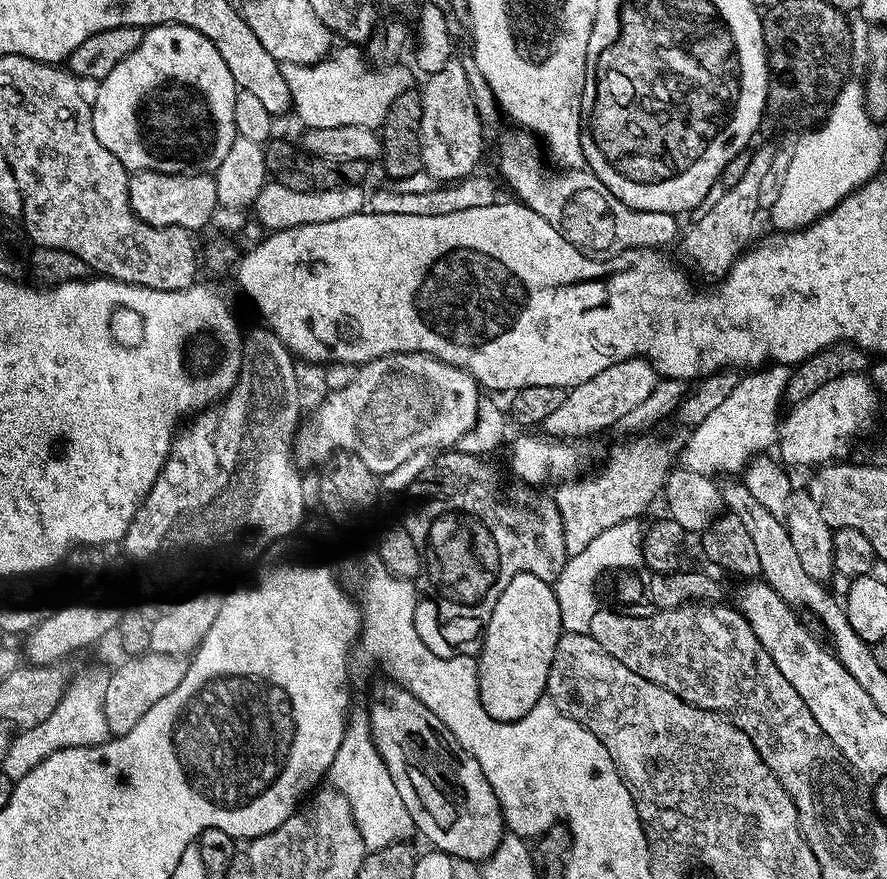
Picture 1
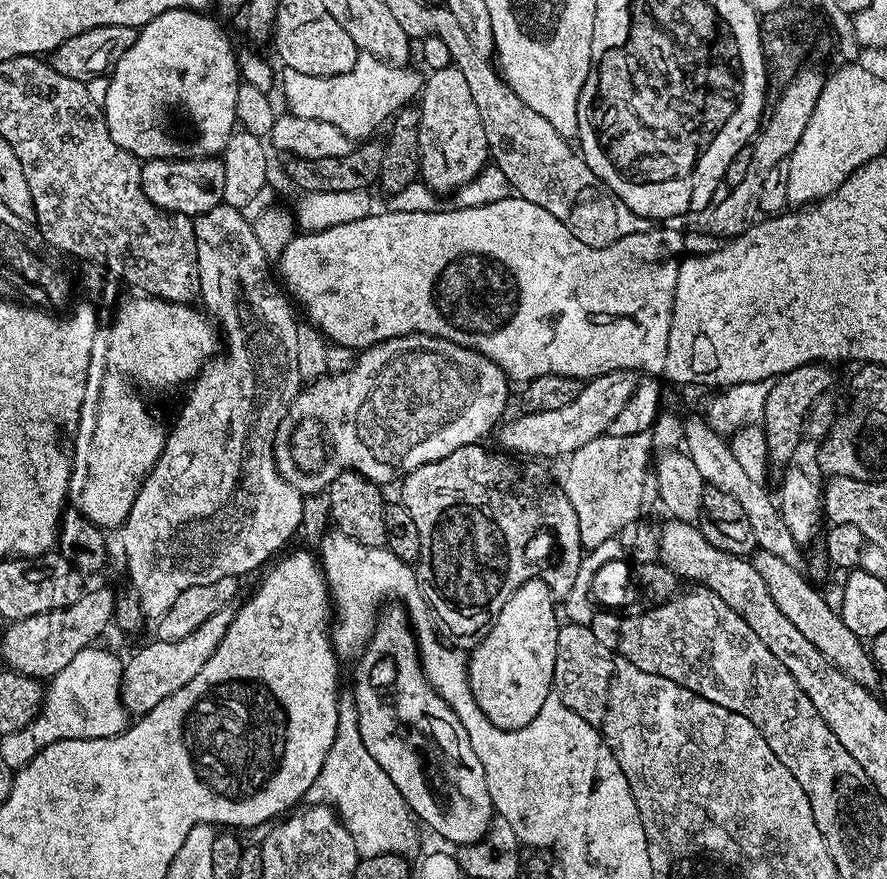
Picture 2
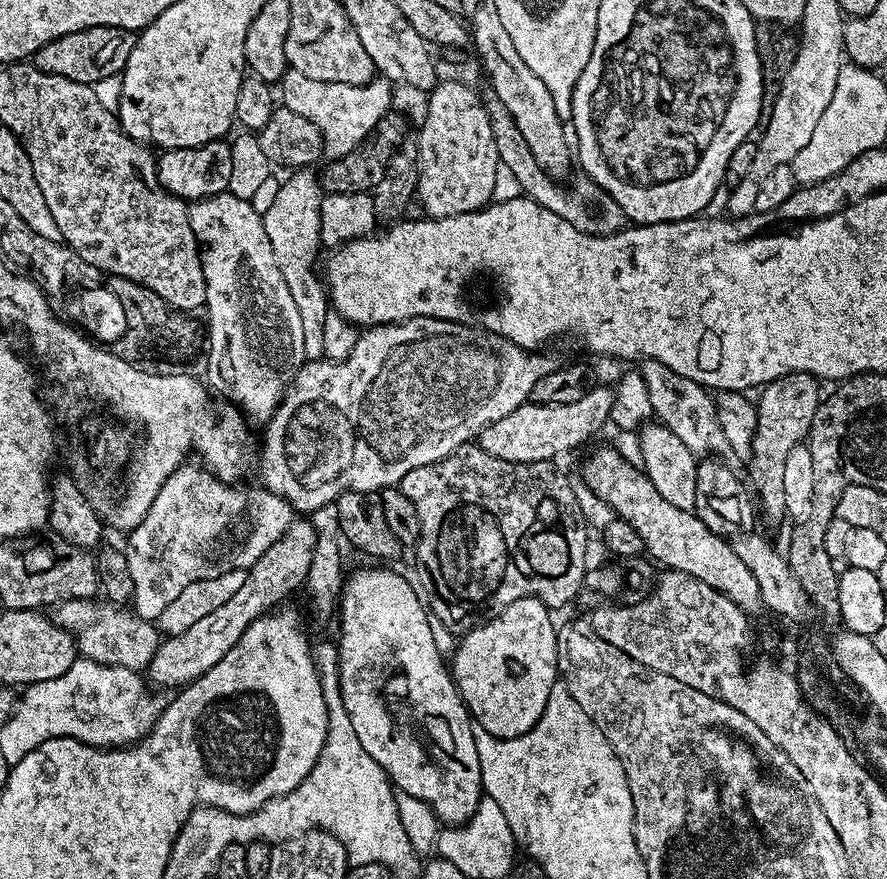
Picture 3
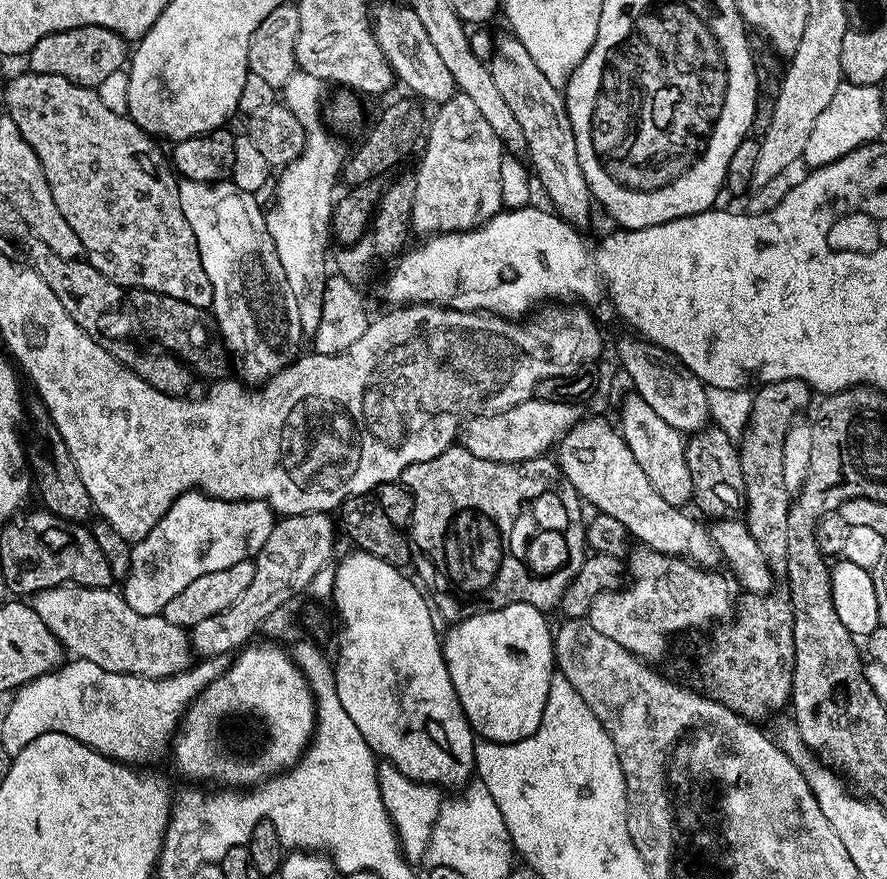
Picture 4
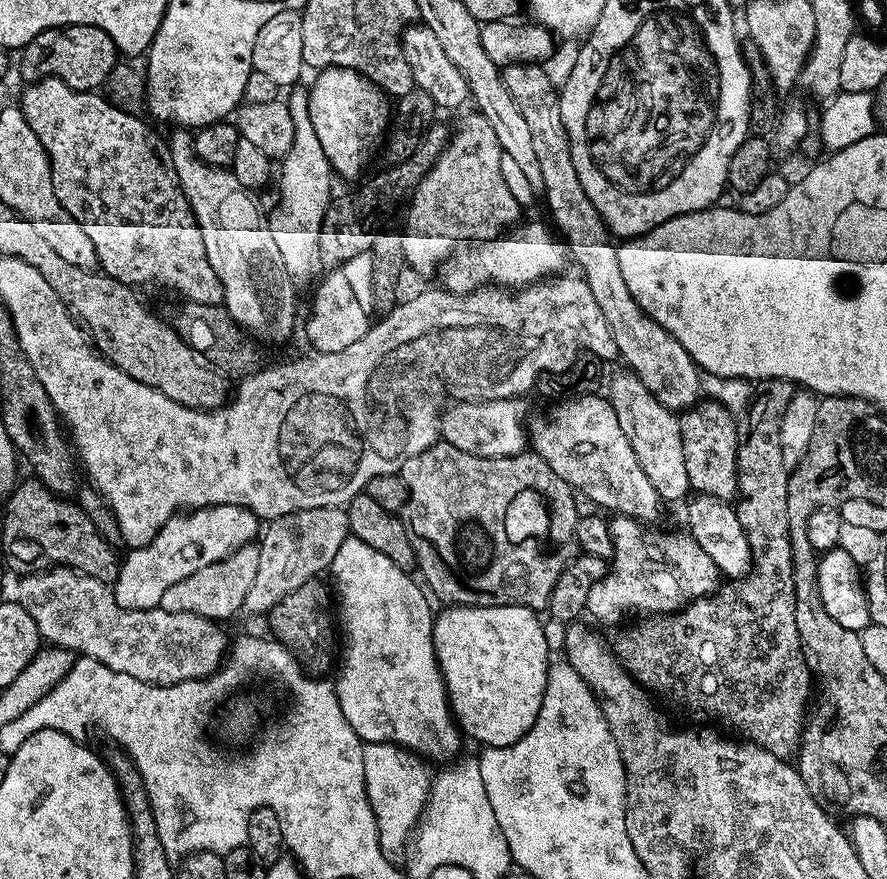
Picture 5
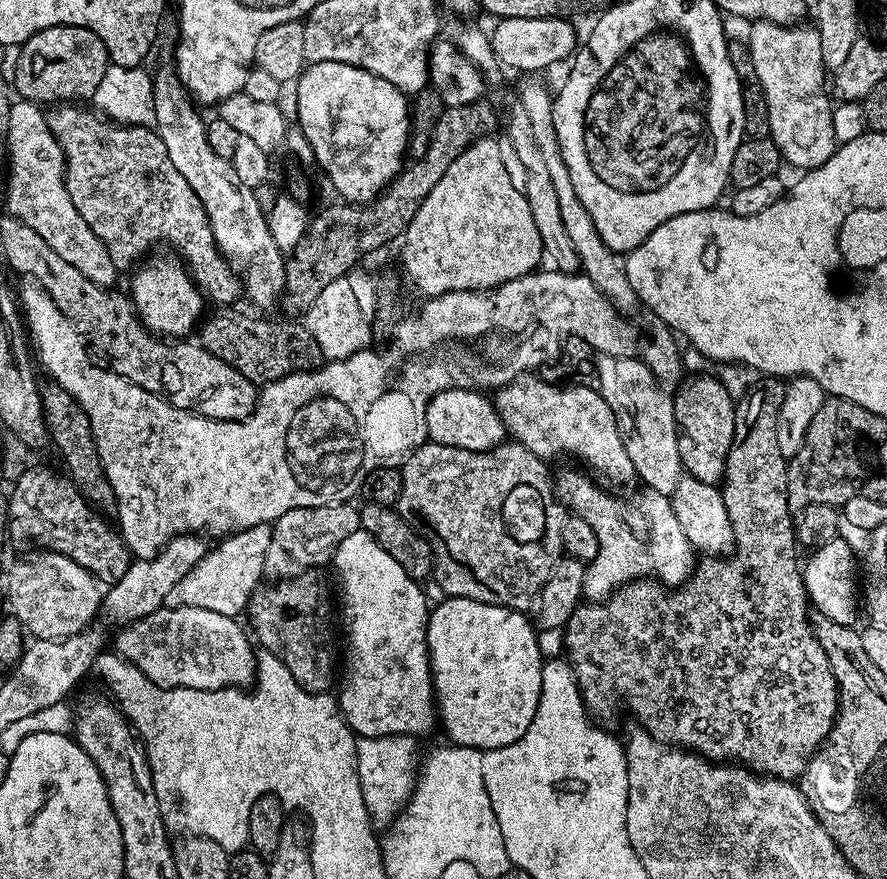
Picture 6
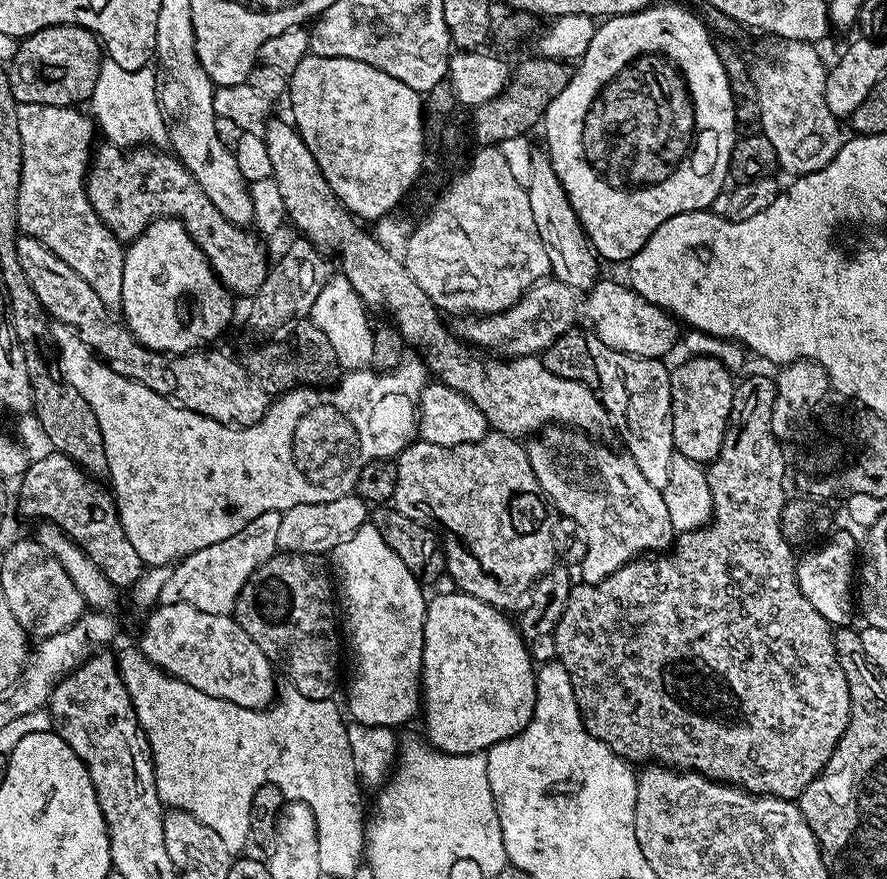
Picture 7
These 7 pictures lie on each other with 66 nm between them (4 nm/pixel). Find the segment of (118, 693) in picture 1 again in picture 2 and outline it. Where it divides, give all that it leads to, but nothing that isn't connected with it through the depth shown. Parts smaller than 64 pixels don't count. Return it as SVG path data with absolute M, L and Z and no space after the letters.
M231 607L218 610L218 614L206 618L206 622L202 622L202 626L198 626L192 634L186 634L186 638L153 639L152 644L138 649L126 660L124 676L120 680L120 695L129 713L136 718L145 716L150 710L154 710L154 706L158 706L158 702L162 702L162 698L174 694L174 690L182 690L182 686L186 686L186 682L190 682L190 678L194 678L194 674L202 670L210 654L218 650L218 642L222 642L233 615Z

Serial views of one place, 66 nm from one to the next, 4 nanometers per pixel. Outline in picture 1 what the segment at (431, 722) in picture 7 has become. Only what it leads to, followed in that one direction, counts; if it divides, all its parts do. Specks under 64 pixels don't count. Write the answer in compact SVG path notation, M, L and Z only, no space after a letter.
M529 572L510 578L510 586L502 590L498 606L494 606L494 614L490 614L478 652L478 690L490 718L510 722L534 710L534 702L547 693L550 662L561 635L555 587Z

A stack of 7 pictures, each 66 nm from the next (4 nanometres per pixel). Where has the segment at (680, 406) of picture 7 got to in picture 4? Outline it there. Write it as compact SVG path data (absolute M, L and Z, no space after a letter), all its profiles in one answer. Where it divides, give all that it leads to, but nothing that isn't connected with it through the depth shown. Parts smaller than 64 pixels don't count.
M705 426L691 433L684 445L686 466L690 466L690 482L694 504L711 518L736 518L745 511L744 475L740 465L740 449L721 428Z

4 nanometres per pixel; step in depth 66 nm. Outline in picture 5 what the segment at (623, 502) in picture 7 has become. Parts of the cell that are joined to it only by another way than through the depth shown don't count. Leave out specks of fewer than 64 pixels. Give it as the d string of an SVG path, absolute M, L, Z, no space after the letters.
M613 515L610 520L614 552L610 561L610 570L600 581L590 589L586 597L585 613L597 620L595 623L616 624L627 621L631 612L636 614L667 614L679 612L687 604L692 604L698 598L710 596L722 583L718 566L710 559L710 554L698 546L691 534L680 532L655 532L655 527L645 526L639 520L631 520L628 516Z

